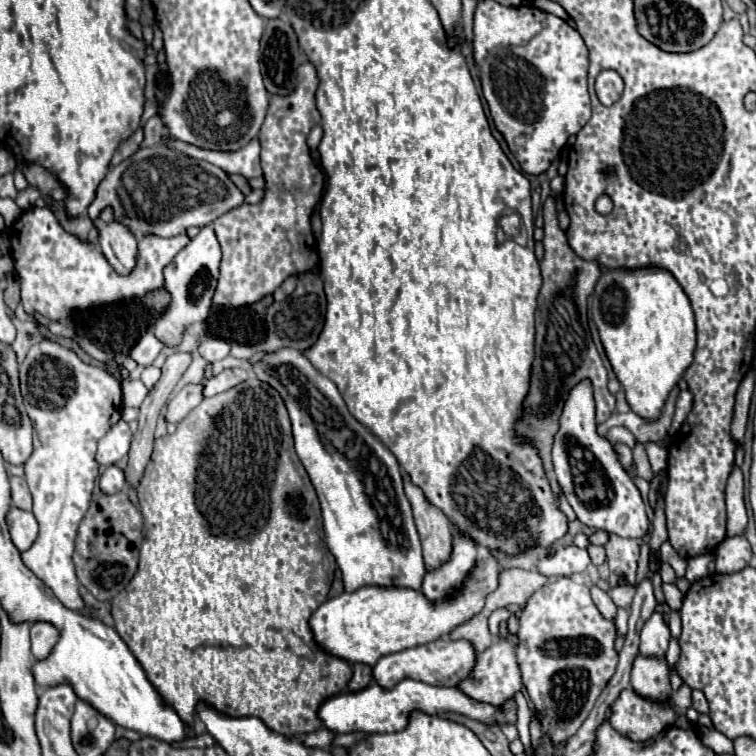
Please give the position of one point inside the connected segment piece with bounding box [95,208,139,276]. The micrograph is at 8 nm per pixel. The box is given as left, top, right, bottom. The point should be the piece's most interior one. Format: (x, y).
(120, 248)

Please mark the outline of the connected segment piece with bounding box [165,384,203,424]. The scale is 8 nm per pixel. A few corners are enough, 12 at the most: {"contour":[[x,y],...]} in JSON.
{"contour":[[189,384],[165,410],[165,422],[181,422],[203,400],[201,384]]}

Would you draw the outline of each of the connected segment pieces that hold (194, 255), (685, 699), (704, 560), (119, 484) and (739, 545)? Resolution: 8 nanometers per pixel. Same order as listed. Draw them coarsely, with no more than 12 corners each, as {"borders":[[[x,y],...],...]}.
{"borders":[[[211,226],[163,270],[171,294],[155,322],[165,346],[203,322],[217,286],[221,248]],[[683,684],[673,702],[679,714],[693,706],[691,688]],[[713,554],[691,558],[687,566],[689,582],[707,576]],[[109,466],[99,478],[103,494],[125,488],[123,470]],[[745,536],[727,538],[717,548],[715,572],[733,574],[751,560]]]}

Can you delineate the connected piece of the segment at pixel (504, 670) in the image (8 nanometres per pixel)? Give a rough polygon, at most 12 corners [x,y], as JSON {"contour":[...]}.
{"contour":[[499,638],[457,688],[501,706],[521,690],[515,644]]}

